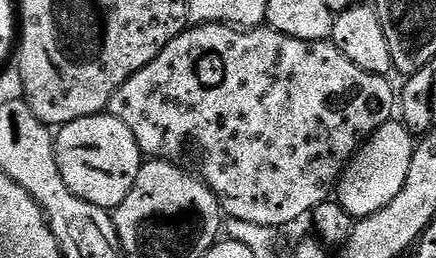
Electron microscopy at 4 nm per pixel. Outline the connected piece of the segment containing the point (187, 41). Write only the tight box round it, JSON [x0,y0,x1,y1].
[108,25,395,230]

